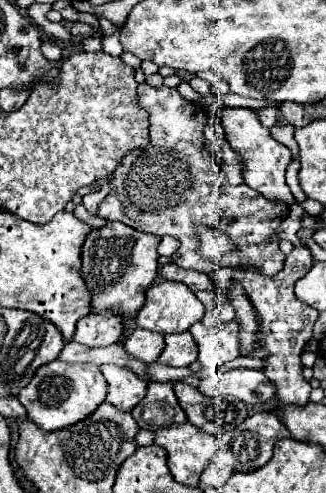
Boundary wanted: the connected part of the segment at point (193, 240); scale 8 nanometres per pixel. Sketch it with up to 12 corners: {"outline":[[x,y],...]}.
{"outline":[[139,84],[149,144],[111,174],[99,216],[181,242],[179,268],[283,268],[287,204],[209,152],[207,114]]}

